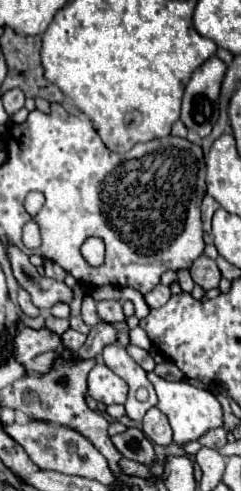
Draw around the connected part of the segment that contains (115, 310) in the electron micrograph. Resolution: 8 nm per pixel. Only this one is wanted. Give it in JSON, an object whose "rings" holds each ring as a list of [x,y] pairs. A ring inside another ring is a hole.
{"rings":[[[99,301],[97,303],[97,313],[107,323],[121,323],[121,321],[125,321],[125,315],[123,315],[123,309],[121,309],[119,301]]]}

